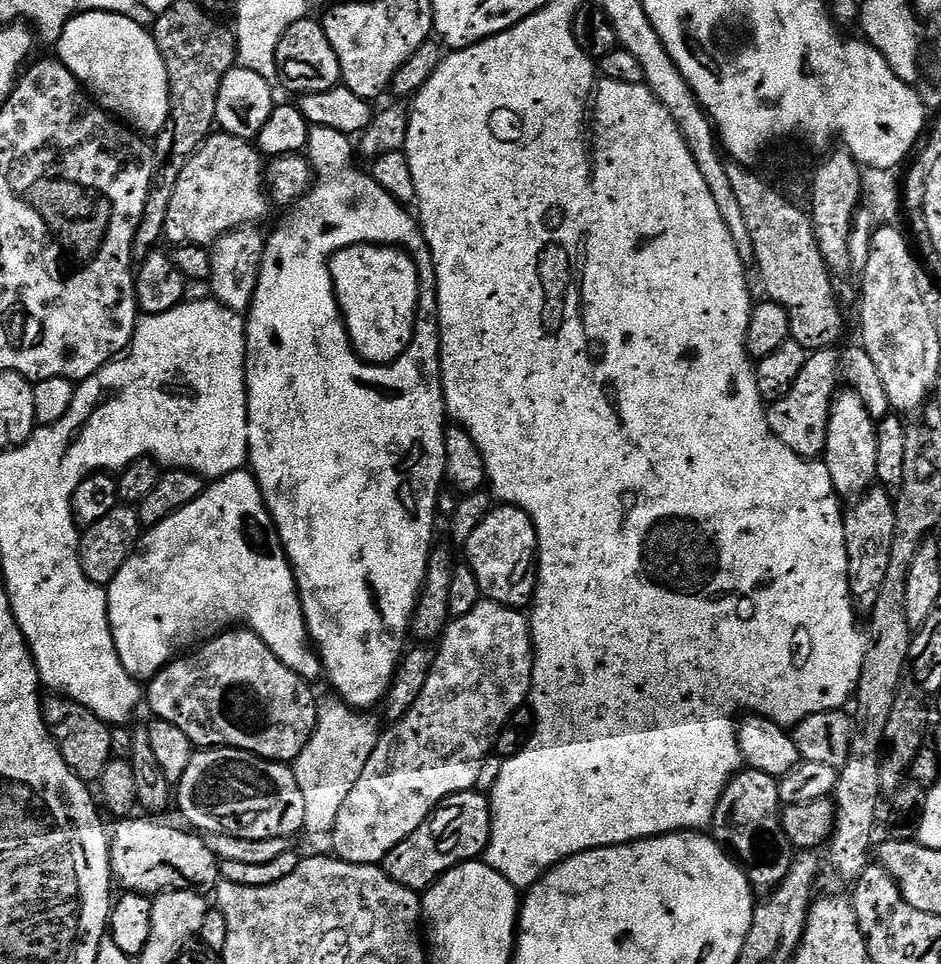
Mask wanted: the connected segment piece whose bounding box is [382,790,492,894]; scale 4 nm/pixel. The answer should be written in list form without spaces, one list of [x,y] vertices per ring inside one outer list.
[[[480,790],[455,792],[437,804],[436,809],[382,862],[386,875],[418,894],[432,887],[440,877],[460,864],[480,860],[488,851],[492,833],[492,806],[487,795]]]

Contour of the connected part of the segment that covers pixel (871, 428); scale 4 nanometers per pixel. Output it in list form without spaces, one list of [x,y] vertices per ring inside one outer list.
[[[854,390],[847,391],[841,391],[832,401],[832,413],[828,415],[828,441],[824,444],[822,462],[830,470],[830,478],[837,496],[859,498],[873,487],[876,478],[878,424],[868,413],[860,395]]]

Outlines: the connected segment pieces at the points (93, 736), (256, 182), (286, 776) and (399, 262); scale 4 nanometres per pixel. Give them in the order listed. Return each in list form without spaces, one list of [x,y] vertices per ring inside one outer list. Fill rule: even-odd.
[[[52,694],[43,701],[44,721],[51,734],[53,742],[58,746],[66,766],[79,780],[85,782],[98,782],[108,763],[113,759],[112,732],[113,729],[98,714],[86,710],[78,702],[74,702],[68,696]],[[112,731],[112,732],[111,732]]]
[[[216,130],[190,162],[186,162],[182,174],[178,174],[178,186],[174,188],[174,198],[170,198],[170,214],[166,214],[164,235],[172,246],[211,246],[235,228],[259,225],[268,208],[266,164],[259,147],[242,137]]]
[[[237,748],[193,751],[190,766],[178,782],[178,804],[179,800],[180,812],[193,829],[218,836],[288,840],[304,828],[306,818],[306,802],[302,802],[295,771],[287,763],[263,760]]]
[[[388,240],[394,252],[382,252],[372,248],[356,248],[348,250],[338,256],[334,262],[332,272],[338,280],[338,294],[340,304],[344,310],[344,316],[348,320],[348,328],[352,332],[352,338],[360,344],[362,354],[374,360],[390,360],[390,358],[406,358],[410,348],[414,348],[418,324],[420,324],[420,312],[422,312],[422,300],[424,300],[424,278],[420,260],[416,260],[422,252],[428,250],[414,250],[412,244],[404,243],[404,240]]]

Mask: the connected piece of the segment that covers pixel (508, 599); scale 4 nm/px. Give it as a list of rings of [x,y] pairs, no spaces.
[[[501,503],[470,534],[466,563],[478,578],[480,595],[507,608],[524,610],[532,603],[538,579],[538,538],[534,522],[520,508]]]

